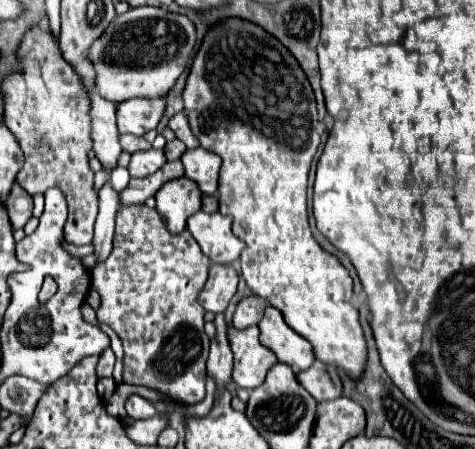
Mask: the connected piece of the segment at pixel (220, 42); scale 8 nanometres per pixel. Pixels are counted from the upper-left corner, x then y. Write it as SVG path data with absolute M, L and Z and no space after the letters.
M228 17L206 31L186 77L182 101L190 129L200 145L222 157L216 197L220 201L220 213L232 217L234 235L246 243L240 261L248 287L254 295L282 311L286 323L312 343L316 359L342 367L352 377L360 377L366 361L366 341L358 311L350 301L352 277L336 255L322 251L308 223L306 187L310 163L320 145L320 121L314 91L300 63L264 27Z

